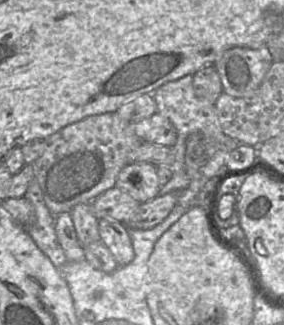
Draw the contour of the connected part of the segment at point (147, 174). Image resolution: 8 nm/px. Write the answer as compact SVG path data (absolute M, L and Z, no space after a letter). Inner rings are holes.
M131 162L118 174L116 186L129 193L140 204L158 196L161 185L157 167L150 162Z

